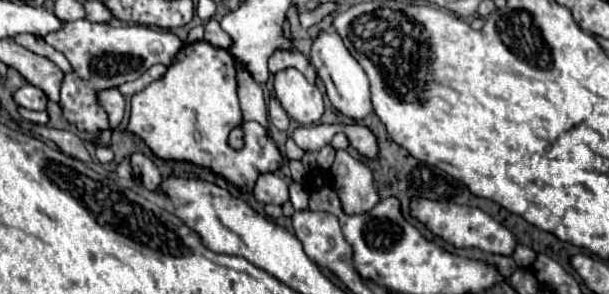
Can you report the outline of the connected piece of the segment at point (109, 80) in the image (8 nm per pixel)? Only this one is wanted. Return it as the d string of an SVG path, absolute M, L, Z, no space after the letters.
M87 19L65 23L65 29L49 33L45 41L61 51L71 63L71 73L65 73L61 83L61 109L65 119L79 131L105 131L109 129L107 111L99 105L97 97L105 89L115 89L127 81L141 77L151 65L169 65L181 49L181 39L165 29L149 25L107 25L91 23Z

